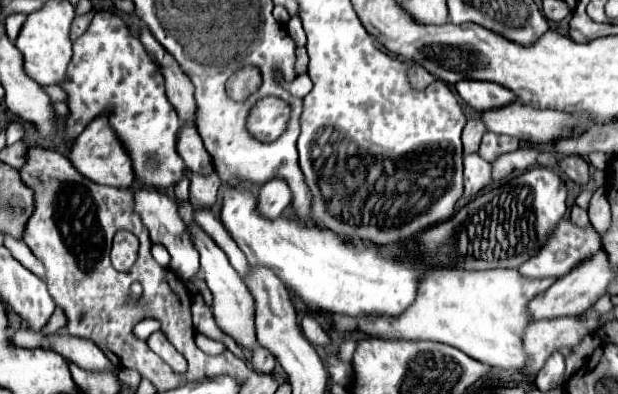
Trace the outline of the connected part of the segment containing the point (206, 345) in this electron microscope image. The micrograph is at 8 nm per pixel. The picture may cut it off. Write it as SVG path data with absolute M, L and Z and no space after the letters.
M200 333L196 335L196 345L204 353L208 353L208 355L218 355L218 353L224 353L226 351L226 345L222 341L214 341L214 339L210 339L206 335L200 335Z

